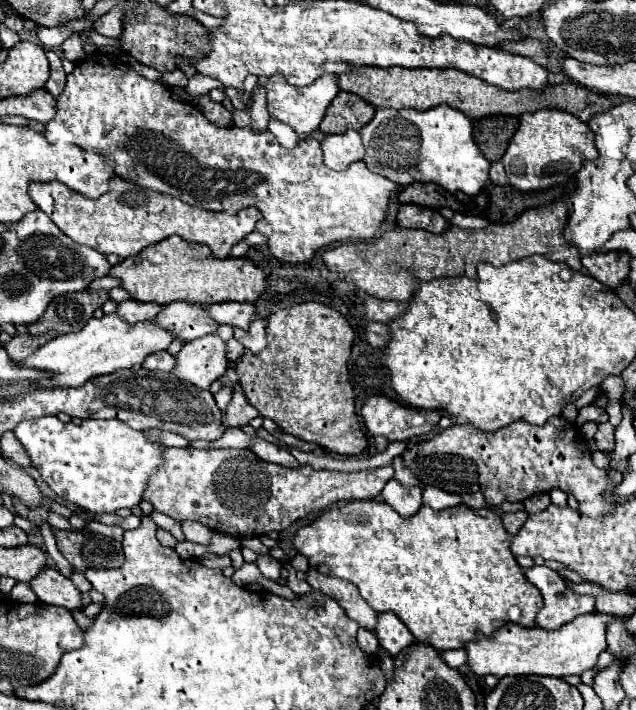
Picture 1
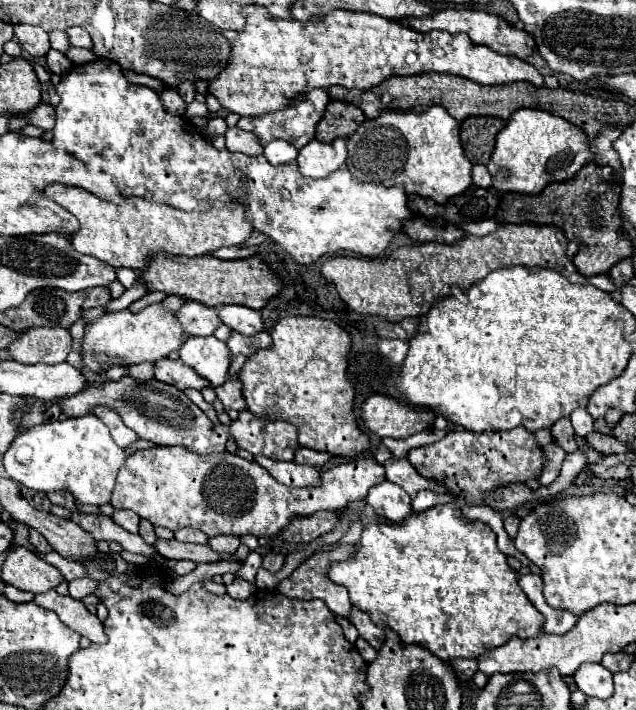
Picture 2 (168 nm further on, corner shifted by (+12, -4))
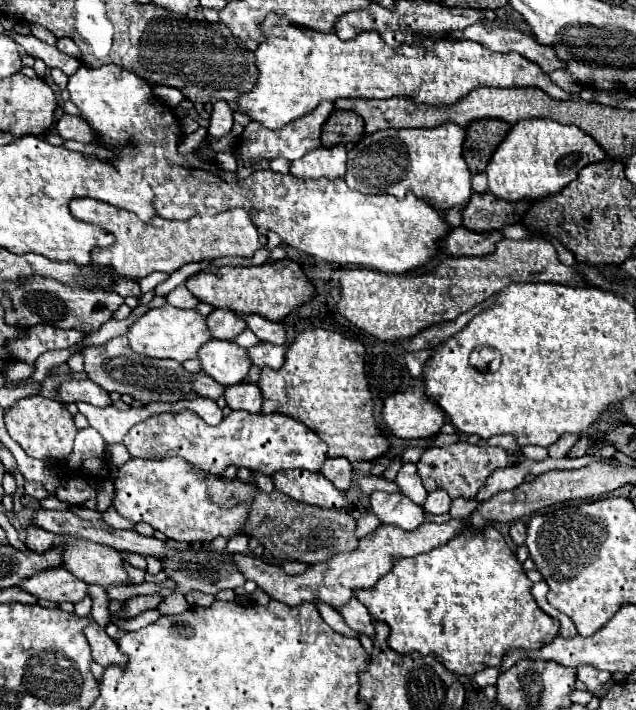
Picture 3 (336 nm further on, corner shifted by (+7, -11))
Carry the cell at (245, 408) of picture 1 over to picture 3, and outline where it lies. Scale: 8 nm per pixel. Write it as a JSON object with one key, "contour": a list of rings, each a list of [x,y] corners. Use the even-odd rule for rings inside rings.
{"contour":[[[241,382],[241,384],[229,386],[225,390],[225,400],[231,410],[245,410],[251,414],[259,414],[261,404],[263,404],[263,396],[261,396],[259,386],[251,384],[251,382]]]}

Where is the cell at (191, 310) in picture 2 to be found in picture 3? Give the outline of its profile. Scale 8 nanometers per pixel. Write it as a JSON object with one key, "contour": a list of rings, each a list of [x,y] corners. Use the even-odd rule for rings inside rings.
{"contour":[[[227,308],[215,310],[211,316],[207,316],[207,324],[209,324],[211,336],[217,340],[235,340],[247,328],[245,318],[241,318],[239,314]]]}

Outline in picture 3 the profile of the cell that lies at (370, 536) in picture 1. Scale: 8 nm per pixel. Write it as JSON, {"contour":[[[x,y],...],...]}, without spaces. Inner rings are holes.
{"contour":[[[485,526],[485,530],[481,530],[481,532],[477,532],[477,530],[463,530],[459,536],[455,536],[453,540],[449,540],[449,542],[443,544],[443,546],[433,548],[431,552],[425,552],[425,554],[413,556],[413,558],[397,560],[395,566],[393,566],[393,570],[391,570],[389,574],[385,574],[385,576],[375,584],[375,588],[371,588],[371,590],[359,590],[359,592],[355,592],[355,596],[367,606],[367,610],[369,610],[369,614],[371,614],[373,620],[387,622],[387,626],[391,628],[387,642],[389,642],[389,646],[391,646],[395,652],[399,652],[399,654],[419,652],[419,654],[423,654],[423,656],[431,654],[431,656],[435,656],[449,672],[453,672],[453,674],[457,674],[457,676],[473,676],[473,674],[481,672],[481,670],[485,670],[485,668],[489,668],[489,666],[501,666],[501,660],[503,660],[503,656],[505,656],[509,650],[519,650],[519,648],[521,648],[521,650],[537,650],[537,648],[549,644],[549,642],[557,636],[557,632],[559,632],[559,622],[557,622],[557,626],[555,626],[555,620],[553,620],[551,616],[547,616],[547,614],[537,606],[537,602],[535,602],[533,596],[531,596],[531,586],[533,586],[533,582],[525,576],[523,566],[519,564],[517,556],[511,552],[511,548],[505,544],[503,536],[501,536],[493,526]]]}

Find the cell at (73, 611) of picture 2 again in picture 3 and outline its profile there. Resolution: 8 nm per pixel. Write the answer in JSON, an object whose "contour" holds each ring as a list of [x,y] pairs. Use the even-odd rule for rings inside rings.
{"contour":[[[91,622],[85,628],[85,636],[87,636],[89,646],[93,650],[93,660],[97,664],[101,664],[103,668],[107,668],[111,664],[117,664],[117,666],[125,666],[127,664],[127,656],[119,650],[117,642],[113,638],[109,638],[107,632],[101,626]]]}

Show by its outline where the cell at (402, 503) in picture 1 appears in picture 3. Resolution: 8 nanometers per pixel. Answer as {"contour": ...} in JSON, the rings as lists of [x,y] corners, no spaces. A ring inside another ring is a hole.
{"contour":[[[373,492],[371,510],[377,514],[381,522],[395,524],[403,530],[415,530],[425,520],[425,510],[403,494]]]}

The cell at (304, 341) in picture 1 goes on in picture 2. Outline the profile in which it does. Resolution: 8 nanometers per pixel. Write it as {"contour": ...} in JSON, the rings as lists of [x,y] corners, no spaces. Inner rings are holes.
{"contour":[[[288,315],[272,327],[272,347],[260,349],[242,365],[238,379],[248,411],[264,419],[284,419],[298,429],[298,443],[338,457],[356,457],[370,447],[358,429],[352,405],[354,387],[346,377],[350,337],[334,321]]]}

